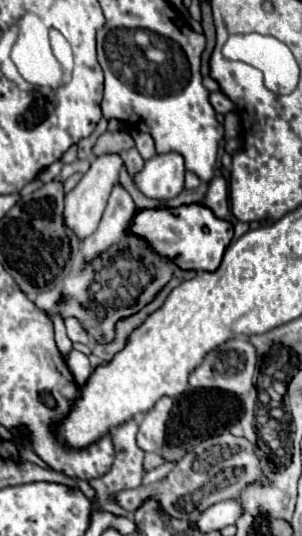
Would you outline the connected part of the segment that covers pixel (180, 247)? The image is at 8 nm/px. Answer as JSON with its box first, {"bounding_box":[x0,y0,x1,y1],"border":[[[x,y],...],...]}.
{"bounding_box":[127,204,233,272],"border":[[[183,204],[179,208],[137,210],[127,232],[147,240],[147,244],[151,244],[151,248],[155,248],[159,256],[171,260],[183,270],[213,272],[219,268],[221,256],[233,238],[233,224],[217,218],[203,204]]]}

